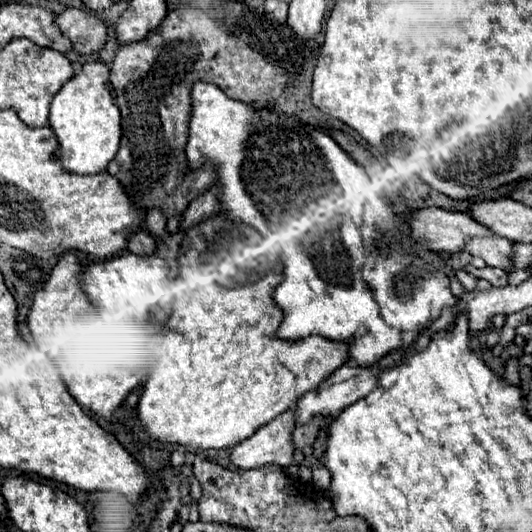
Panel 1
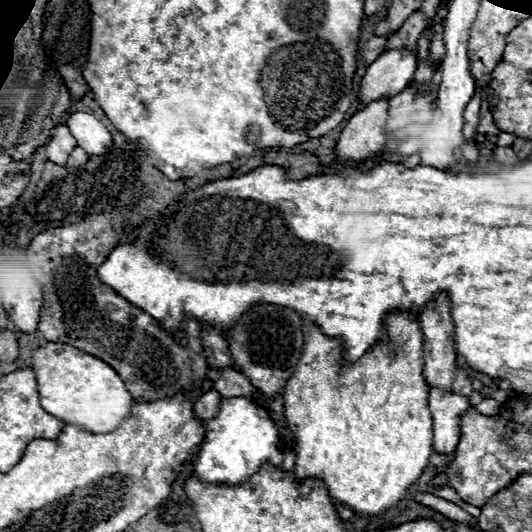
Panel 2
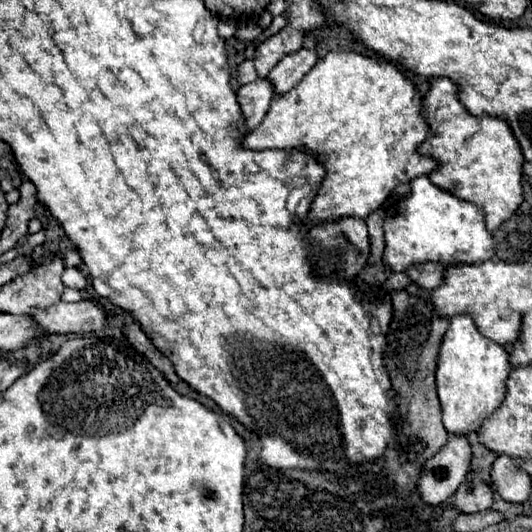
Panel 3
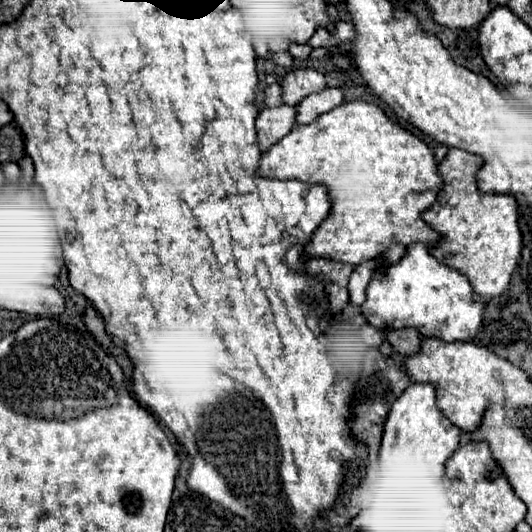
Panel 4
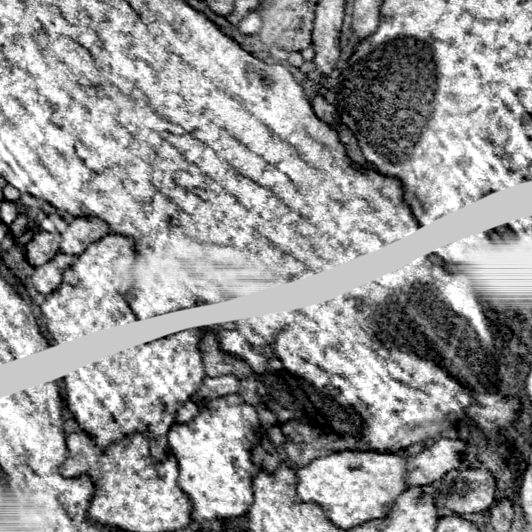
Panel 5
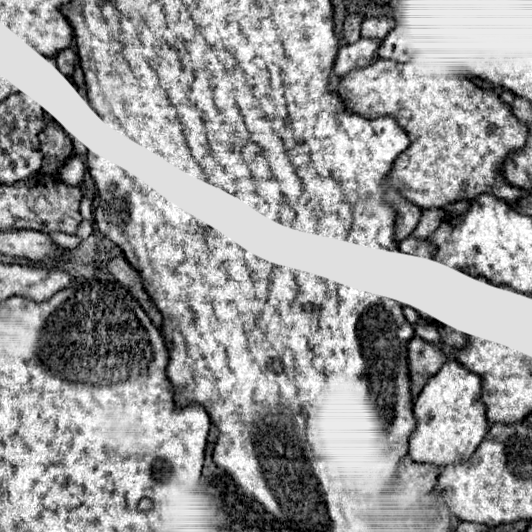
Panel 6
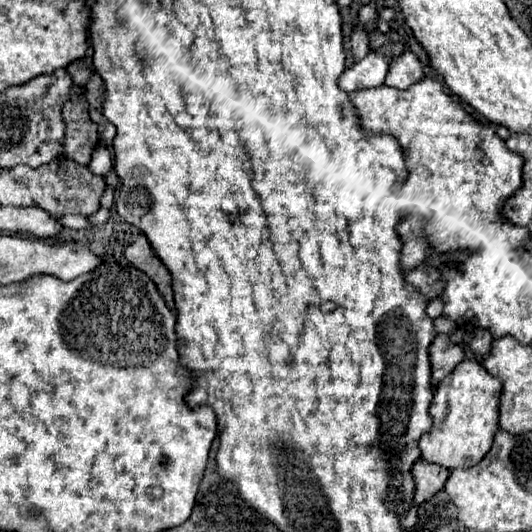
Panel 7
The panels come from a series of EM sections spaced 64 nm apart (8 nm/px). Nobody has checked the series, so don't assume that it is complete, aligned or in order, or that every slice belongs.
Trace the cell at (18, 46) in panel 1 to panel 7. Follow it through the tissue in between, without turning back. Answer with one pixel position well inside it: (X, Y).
(515, 488)

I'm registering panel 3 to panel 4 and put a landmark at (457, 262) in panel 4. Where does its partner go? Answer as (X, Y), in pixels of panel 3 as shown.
(467, 186)

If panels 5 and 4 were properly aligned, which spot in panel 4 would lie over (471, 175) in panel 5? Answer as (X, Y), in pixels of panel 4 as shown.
(111, 474)

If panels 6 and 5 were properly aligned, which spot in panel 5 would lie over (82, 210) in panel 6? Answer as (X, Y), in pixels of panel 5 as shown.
(279, 46)

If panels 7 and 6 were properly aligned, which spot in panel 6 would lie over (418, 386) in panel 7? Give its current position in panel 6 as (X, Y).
(403, 384)

